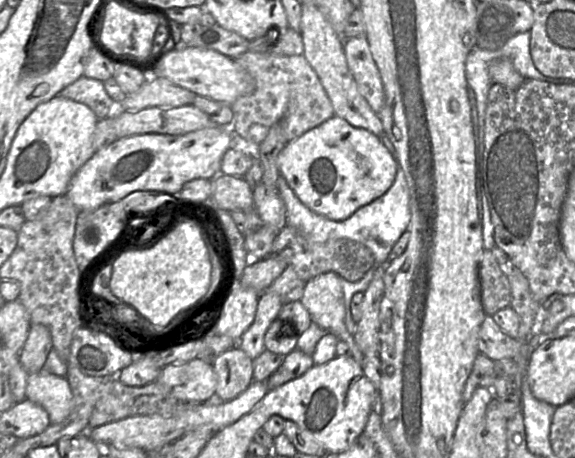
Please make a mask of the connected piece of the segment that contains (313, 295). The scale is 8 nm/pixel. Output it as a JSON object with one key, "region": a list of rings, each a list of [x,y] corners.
{"region":[[[325,272],[309,280],[301,303],[310,314],[313,323],[327,333],[344,341],[352,351],[352,357],[362,367],[363,353],[345,325],[345,304],[340,276]]]}

